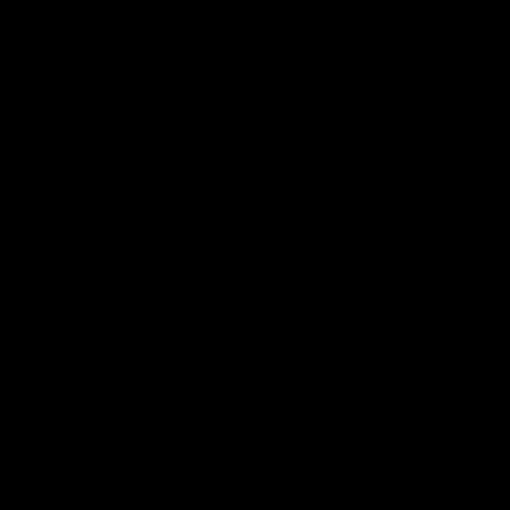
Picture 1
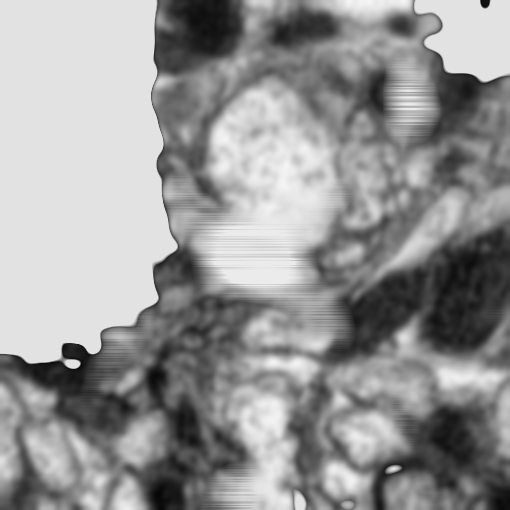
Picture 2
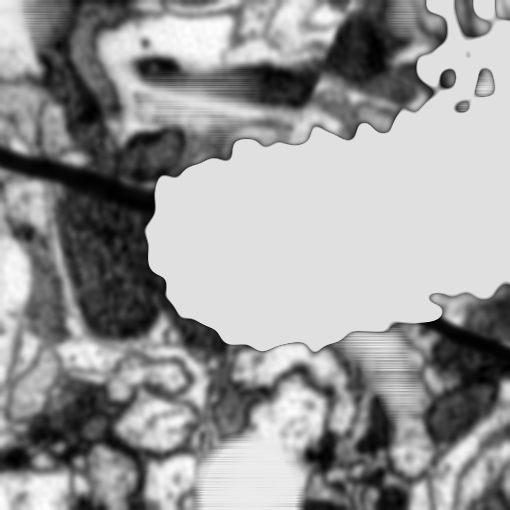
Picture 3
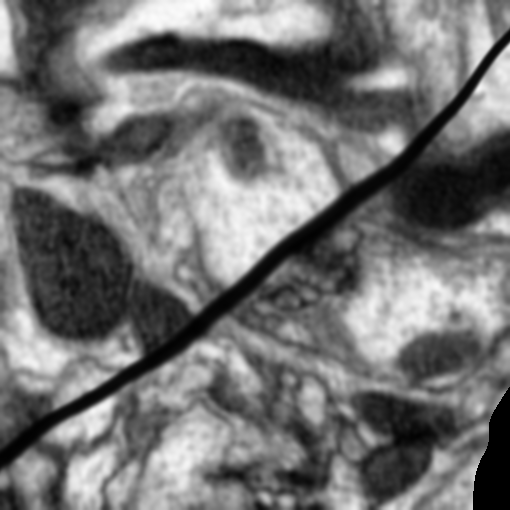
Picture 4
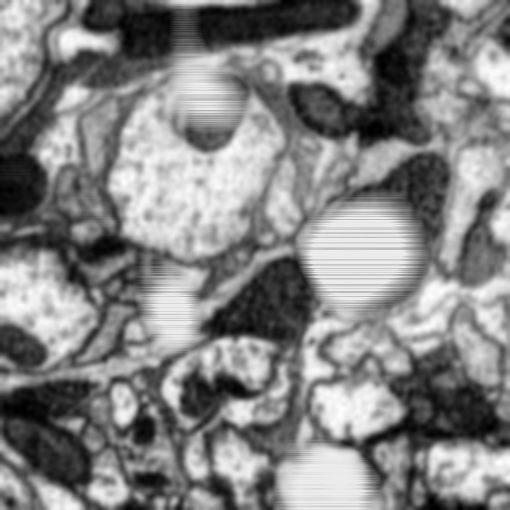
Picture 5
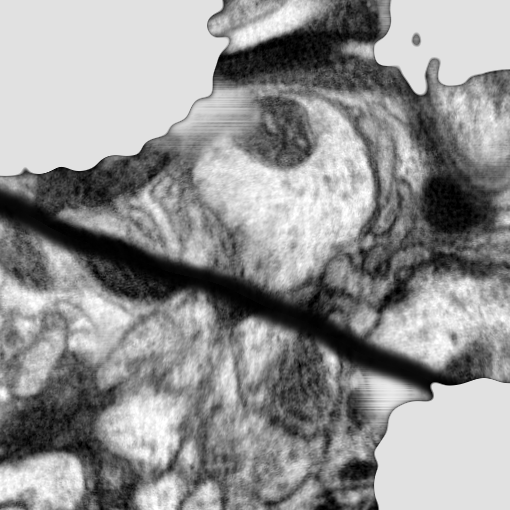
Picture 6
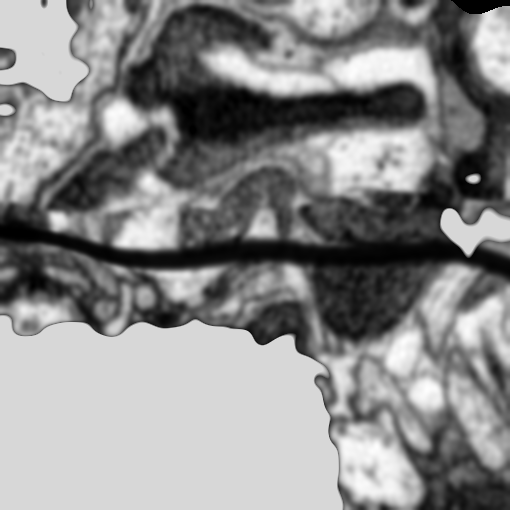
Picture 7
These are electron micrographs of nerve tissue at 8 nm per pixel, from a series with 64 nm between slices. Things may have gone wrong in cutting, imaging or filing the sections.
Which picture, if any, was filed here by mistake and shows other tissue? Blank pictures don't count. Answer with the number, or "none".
none

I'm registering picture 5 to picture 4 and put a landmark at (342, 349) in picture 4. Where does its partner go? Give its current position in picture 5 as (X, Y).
(86, 343)

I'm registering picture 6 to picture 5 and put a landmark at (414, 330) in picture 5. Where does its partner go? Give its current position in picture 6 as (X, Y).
(107, 330)

